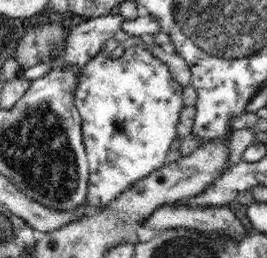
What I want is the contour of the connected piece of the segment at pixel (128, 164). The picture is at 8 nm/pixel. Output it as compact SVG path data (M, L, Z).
M144 45L127 49L117 60L111 60L105 52L101 52L80 68L74 103L83 120L82 133L90 170L87 204L97 208L105 207L125 188L133 186L166 164L165 156L177 137L177 124L185 107L183 87L173 79L169 67L150 54Z

